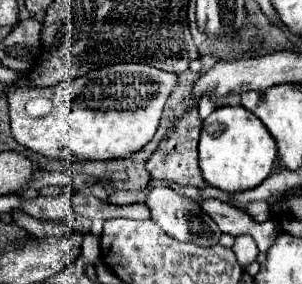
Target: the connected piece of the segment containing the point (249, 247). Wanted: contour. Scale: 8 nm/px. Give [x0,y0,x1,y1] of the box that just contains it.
[232,234,258,266]

